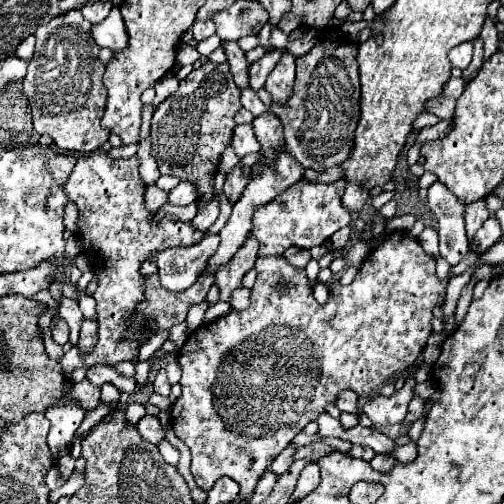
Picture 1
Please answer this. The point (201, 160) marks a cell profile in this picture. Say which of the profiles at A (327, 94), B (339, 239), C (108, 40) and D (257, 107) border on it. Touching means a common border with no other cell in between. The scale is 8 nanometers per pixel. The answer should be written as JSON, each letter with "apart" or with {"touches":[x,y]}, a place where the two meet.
{"A":"apart","B":"apart","C":"apart","D":{"touches":[240,98]}}

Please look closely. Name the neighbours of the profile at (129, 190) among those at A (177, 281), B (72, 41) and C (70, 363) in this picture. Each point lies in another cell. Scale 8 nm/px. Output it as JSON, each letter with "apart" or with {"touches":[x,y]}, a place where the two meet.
{"A":{"touches":[184,246]},"B":{"touches":[89,153]},"C":{"touches":[82,360]}}

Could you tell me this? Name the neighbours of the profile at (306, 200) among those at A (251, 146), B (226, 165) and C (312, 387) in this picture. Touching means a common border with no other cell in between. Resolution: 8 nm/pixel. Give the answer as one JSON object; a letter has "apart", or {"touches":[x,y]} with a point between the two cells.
{"A":"apart","B":"apart","C":{"touches":[270,255]}}

